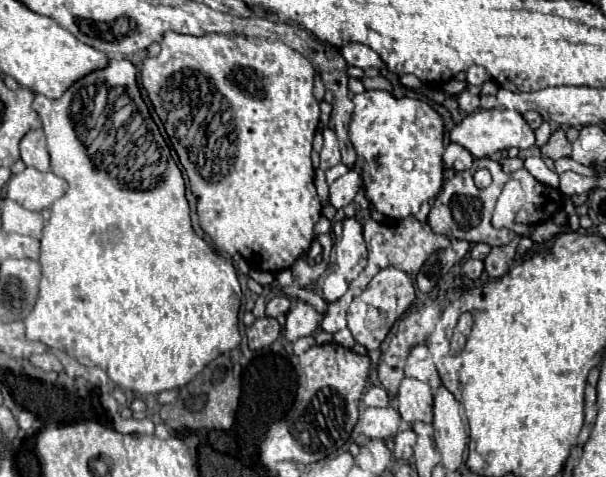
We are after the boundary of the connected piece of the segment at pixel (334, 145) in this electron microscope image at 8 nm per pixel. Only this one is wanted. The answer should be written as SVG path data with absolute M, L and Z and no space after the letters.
M324 129L324 147L320 153L320 169L328 171L336 163L340 163L340 149L338 149L338 141L336 141L336 133L332 129Z

